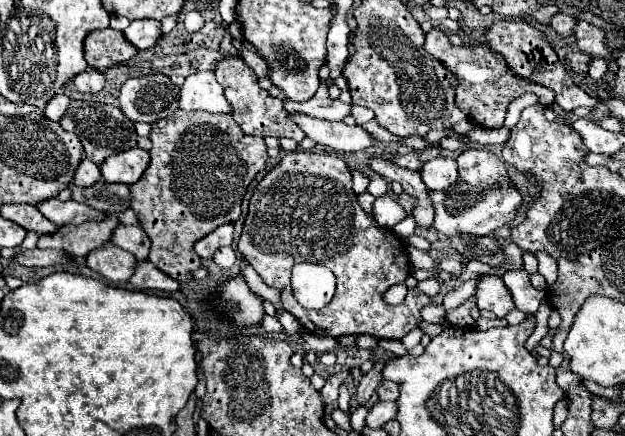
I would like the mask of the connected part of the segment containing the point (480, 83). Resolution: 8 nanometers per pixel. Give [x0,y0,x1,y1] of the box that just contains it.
[425,29,555,129]

